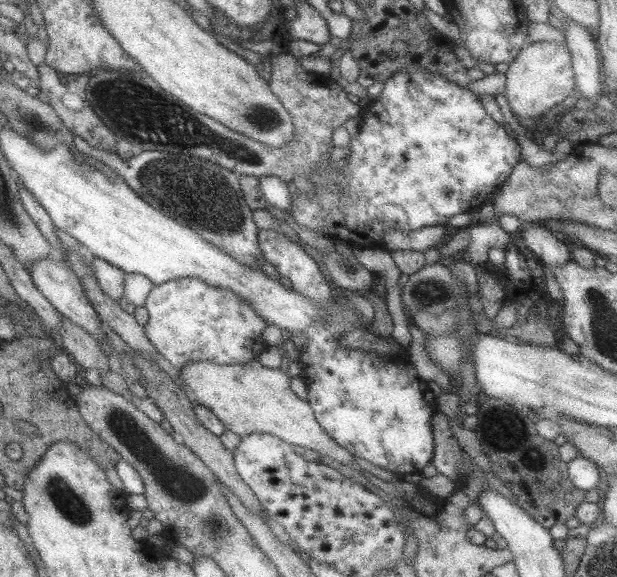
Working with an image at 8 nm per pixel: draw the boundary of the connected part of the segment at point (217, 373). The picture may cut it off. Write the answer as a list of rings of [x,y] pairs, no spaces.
[[[257,360],[235,363],[235,365],[217,365],[211,363],[211,361],[189,361],[187,365],[183,365],[178,370],[178,375],[179,381],[183,382],[194,393],[195,399],[192,403],[199,403],[211,410],[227,430],[236,433],[238,436],[245,437],[249,433],[268,433],[279,437],[285,443],[316,451],[319,455],[329,457],[329,459],[333,459],[341,465],[349,466],[353,463],[354,455],[337,445],[335,440],[331,439],[321,429],[308,402],[293,393],[289,388],[290,378],[279,368],[263,367]]]

